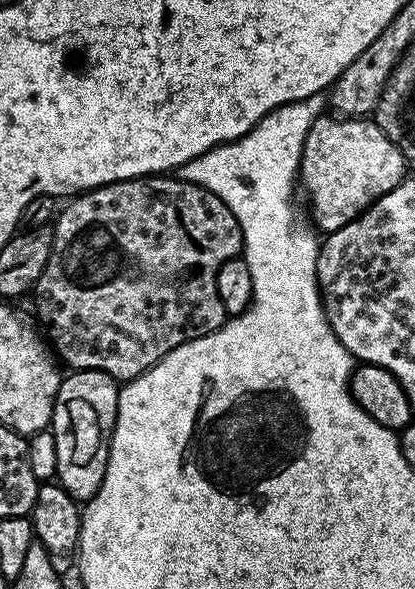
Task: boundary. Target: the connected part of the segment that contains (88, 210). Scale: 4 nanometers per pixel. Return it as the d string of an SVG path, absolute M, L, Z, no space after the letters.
M160 174L146 175L139 179L124 179L118 183L104 183L101 187L78 194L70 203L73 203L70 207L65 207L62 211L60 208L52 224L51 257L47 257L47 265L39 277L37 286L31 292L31 300L33 299L34 305L37 306L36 322L43 328L56 358L66 368L75 371L102 371L112 379L128 381L152 369L162 357L171 353L171 349L192 339L215 333L226 323L223 301L219 301L219 293L215 289L215 277L228 259L236 259L242 254L243 240L239 221L235 221L235 213L231 213L231 209L227 209L227 205L223 205L223 201L219 201L215 193L189 183L186 179Z

